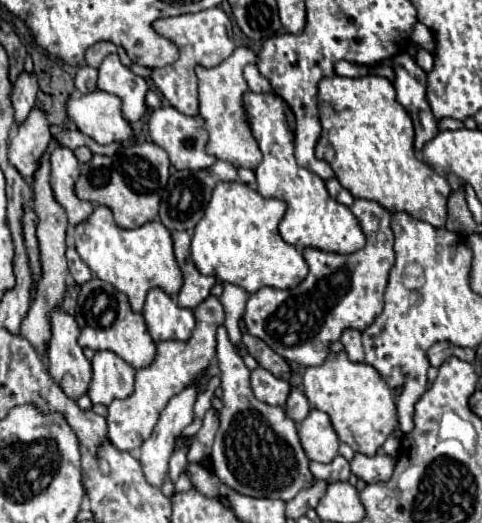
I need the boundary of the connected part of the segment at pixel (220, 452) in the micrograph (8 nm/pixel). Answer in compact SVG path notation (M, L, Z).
M226 326L218 328L216 358L222 380L220 388L224 392L224 408L220 410L220 428L210 456L214 474L224 486L236 490L238 494L276 498L285 502L294 498L300 490L309 488L314 482L314 476L308 470L308 456L296 434L296 424L286 416L284 408L274 408L254 398L250 390L250 370L230 342Z

